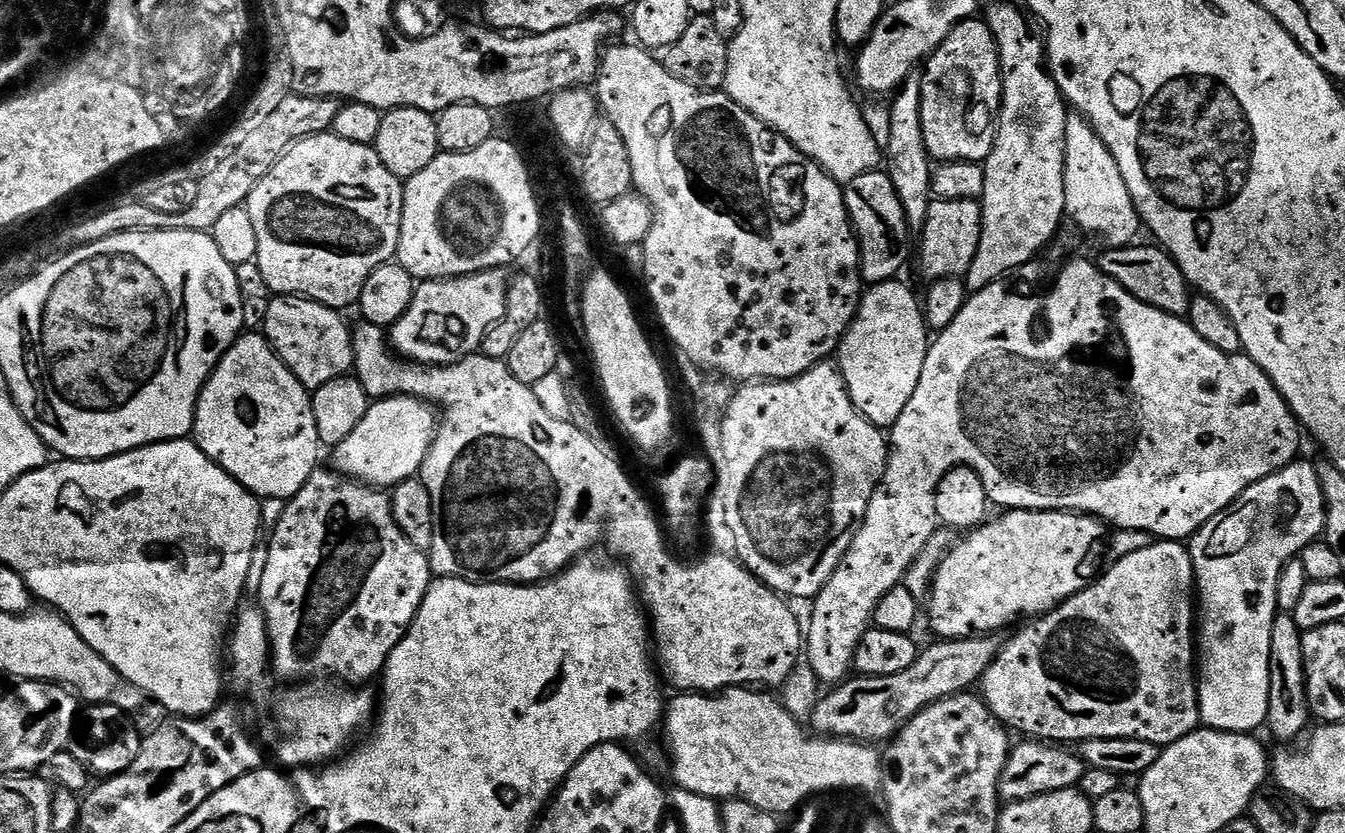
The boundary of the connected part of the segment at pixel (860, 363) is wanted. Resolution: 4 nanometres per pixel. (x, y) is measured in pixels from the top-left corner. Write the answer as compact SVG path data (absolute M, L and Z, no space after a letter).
M899 279L871 285L861 295L852 325L840 339L838 367L854 406L874 427L890 430L902 418L906 402L918 390L922 366L930 343L930 329L924 323L924 309Z

